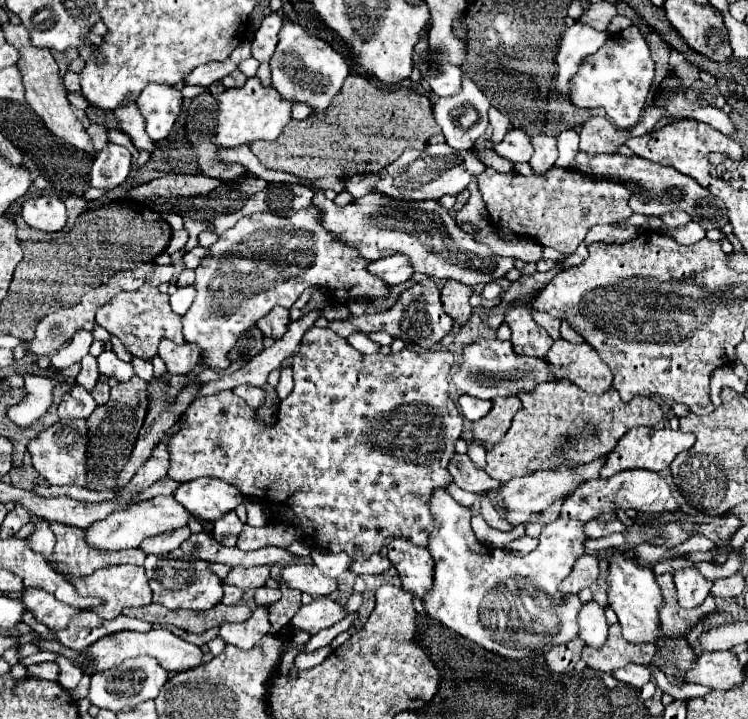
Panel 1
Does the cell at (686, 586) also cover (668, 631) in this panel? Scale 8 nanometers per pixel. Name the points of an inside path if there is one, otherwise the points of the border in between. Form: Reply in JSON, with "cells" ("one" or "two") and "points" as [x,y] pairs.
{"cells":"two","points":[[674,573],[673,579],[675,589],[677,590],[678,602],[681,607],[684,607],[685,609],[700,607],[709,595]]}

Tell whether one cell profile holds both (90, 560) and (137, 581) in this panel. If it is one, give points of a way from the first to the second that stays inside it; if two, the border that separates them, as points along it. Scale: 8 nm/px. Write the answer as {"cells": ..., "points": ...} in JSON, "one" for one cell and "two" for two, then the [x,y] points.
{"cells":"two","points":[[68,578],[85,578],[92,575],[96,570],[117,565],[143,566]]}

